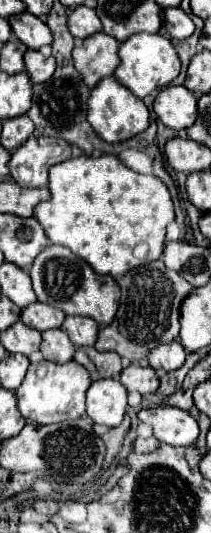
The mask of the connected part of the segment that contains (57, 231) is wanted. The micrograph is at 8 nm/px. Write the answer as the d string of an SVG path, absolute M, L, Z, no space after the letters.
M80 155L50 169L48 189L52 197L34 207L46 237L86 259L100 275L120 277L134 265L160 259L166 227L174 221L174 205L158 177L128 169L116 155Z

